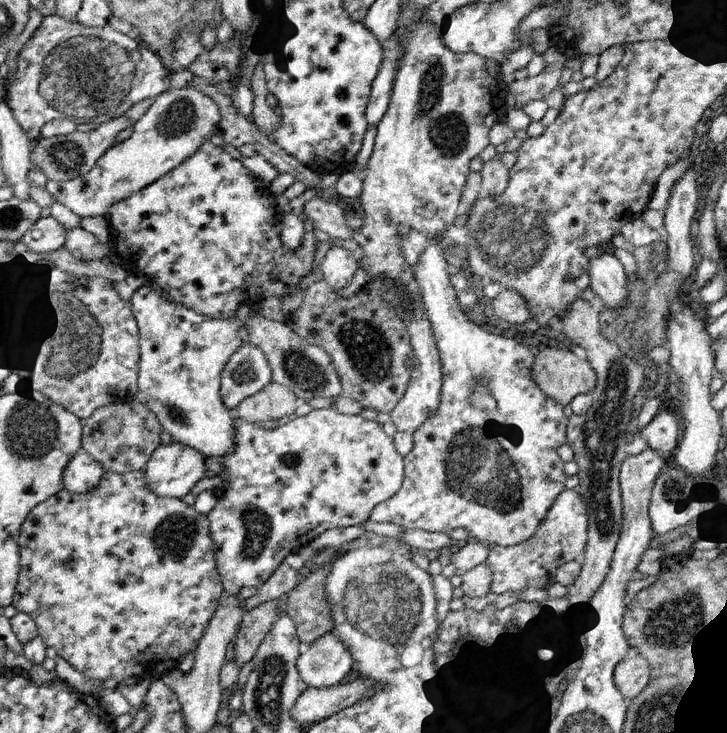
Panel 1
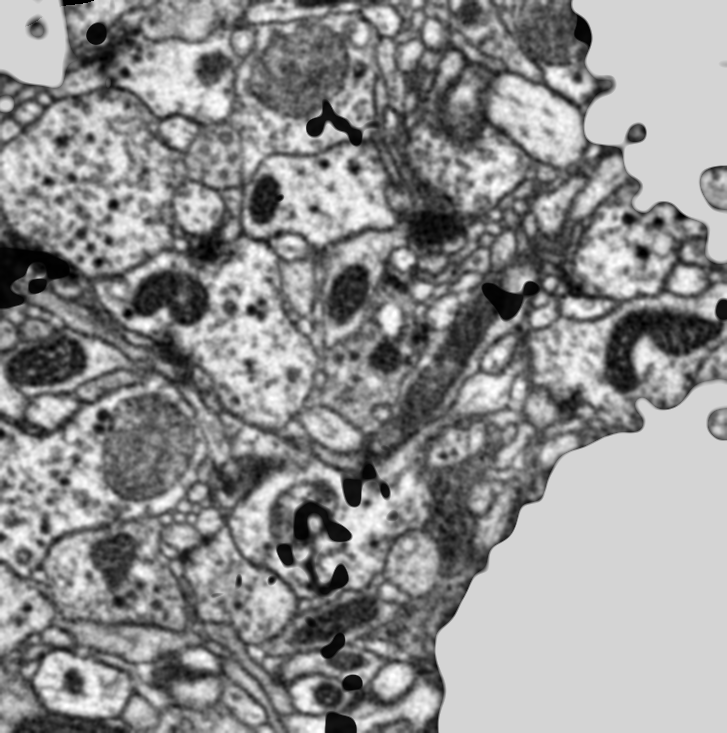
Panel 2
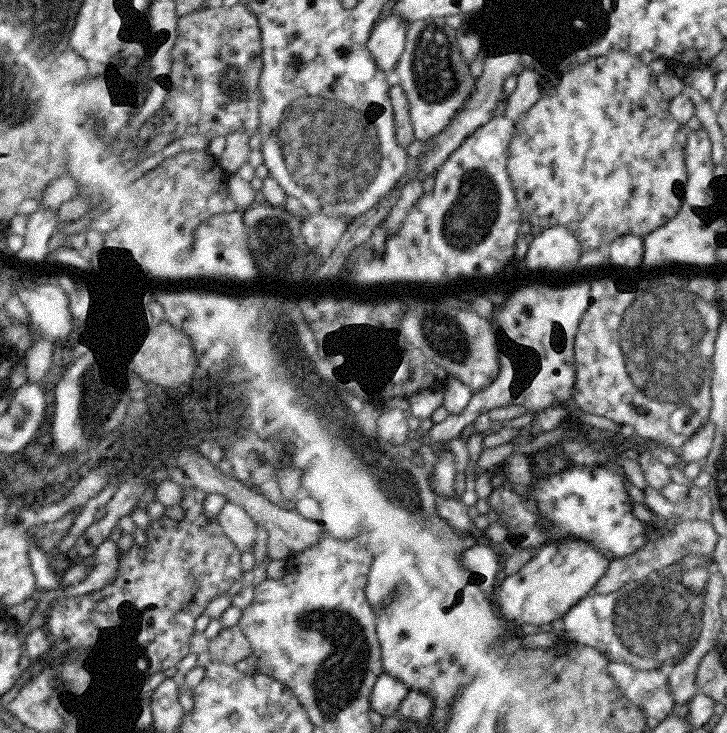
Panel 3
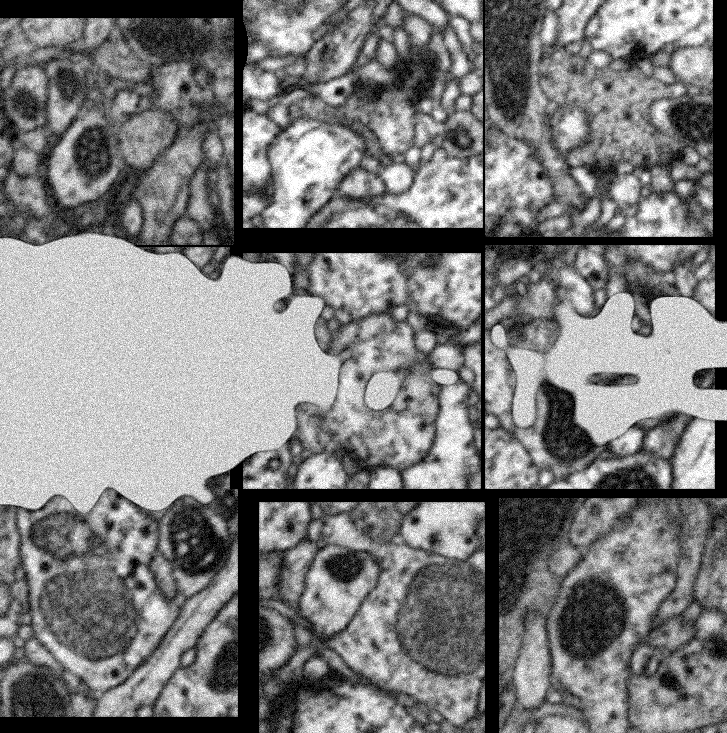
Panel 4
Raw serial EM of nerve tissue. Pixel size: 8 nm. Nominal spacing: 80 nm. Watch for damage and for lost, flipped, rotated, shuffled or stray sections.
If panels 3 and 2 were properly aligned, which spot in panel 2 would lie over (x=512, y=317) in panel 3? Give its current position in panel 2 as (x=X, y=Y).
(x=316, y=221)

